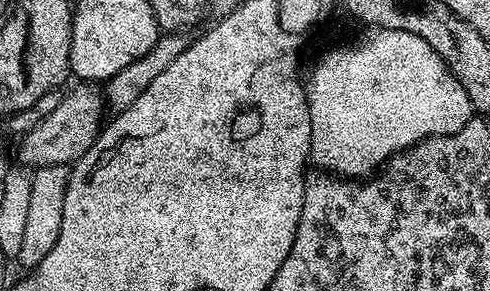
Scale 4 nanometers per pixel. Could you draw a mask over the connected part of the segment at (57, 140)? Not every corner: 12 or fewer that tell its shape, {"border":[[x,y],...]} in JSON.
{"border":[[79,83],[19,145],[31,171],[70,167],[93,147],[105,93]]}

